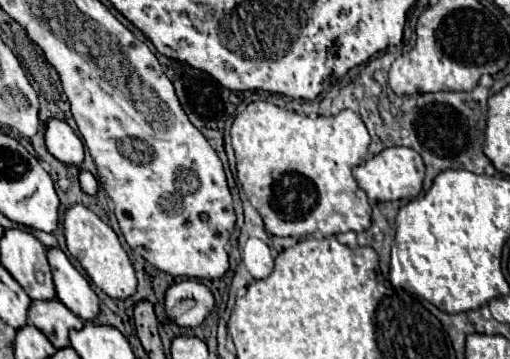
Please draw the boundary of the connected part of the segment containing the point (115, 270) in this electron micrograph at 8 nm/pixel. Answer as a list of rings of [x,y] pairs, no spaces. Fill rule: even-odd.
[[[66,214],[64,234],[70,254],[80,262],[80,266],[104,294],[114,300],[126,300],[136,292],[136,276],[126,250],[122,248],[116,232],[96,214]]]

